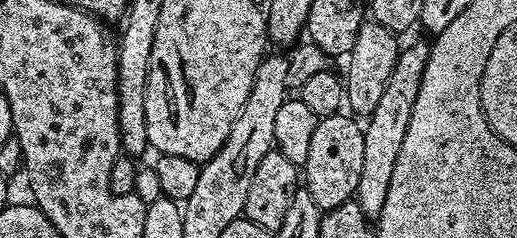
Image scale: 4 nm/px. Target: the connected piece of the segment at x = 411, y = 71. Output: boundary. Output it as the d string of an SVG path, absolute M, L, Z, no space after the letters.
M425 40L415 41L411 46L400 48L399 58L393 67L393 75L389 75L389 83L385 83L385 92L377 102L377 108L366 118L363 125L365 139L365 156L361 158L361 179L357 183L354 200L358 201L361 211L368 219L378 219L385 207L385 195L389 195L389 179L393 179L393 167L397 167L397 155L401 155L401 143L405 143L405 135L409 131L409 118L413 116L413 103L417 103L417 91L421 91L421 75L425 71L425 63L429 59L430 44Z

